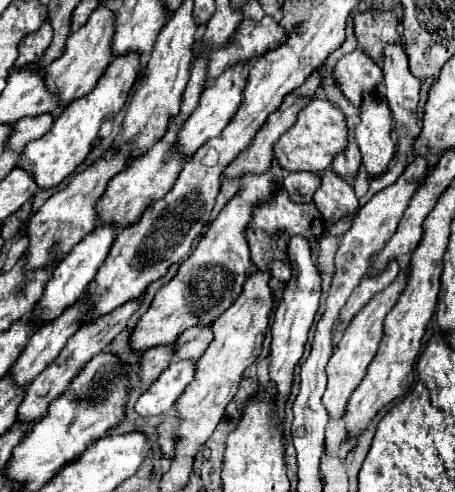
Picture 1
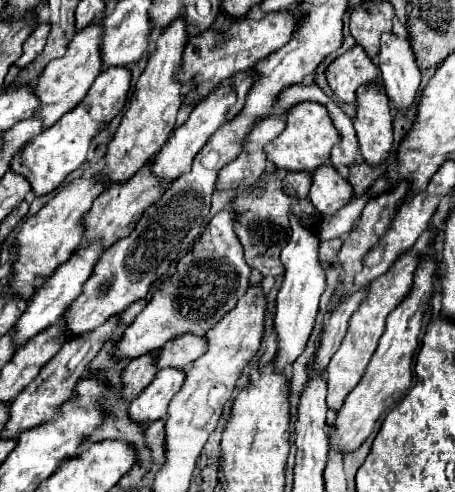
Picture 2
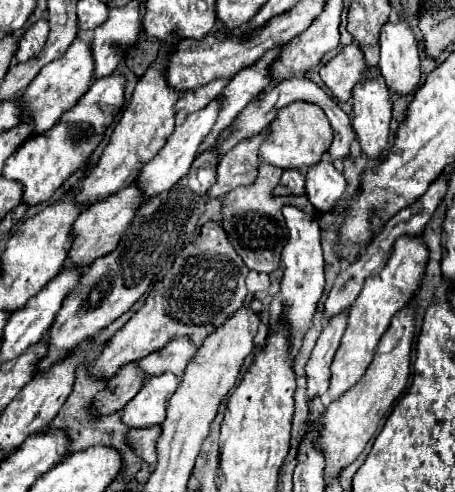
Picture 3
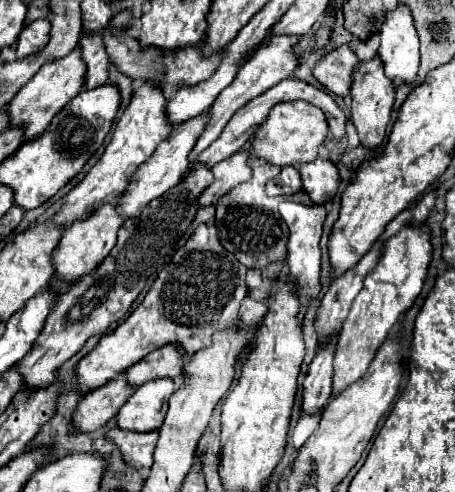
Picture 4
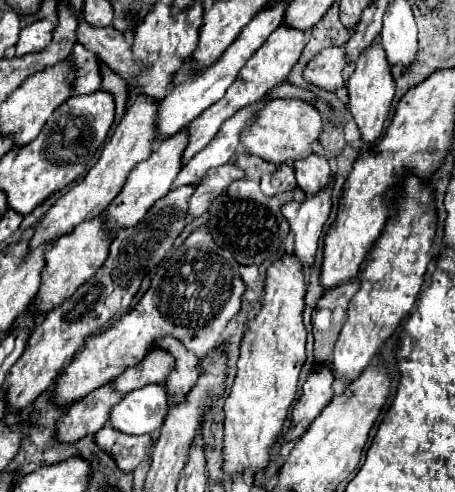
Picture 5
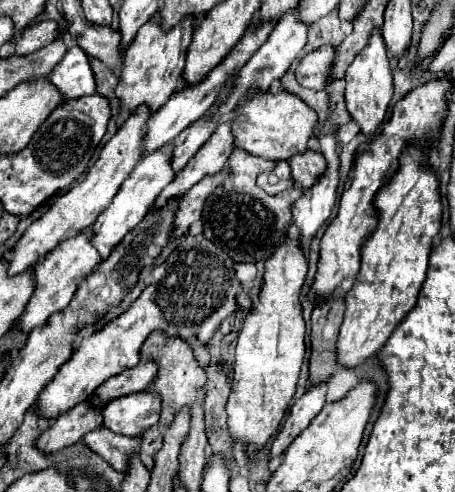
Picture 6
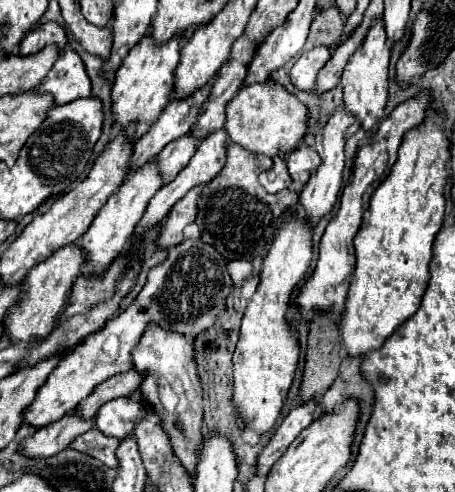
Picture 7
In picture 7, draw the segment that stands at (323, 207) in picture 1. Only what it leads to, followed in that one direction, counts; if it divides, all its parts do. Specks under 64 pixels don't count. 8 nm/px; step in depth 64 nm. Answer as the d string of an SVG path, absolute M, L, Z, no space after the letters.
M302 144L302 148L296 148L288 154L286 164L292 180L306 184L310 180L310 174L320 166L320 156L314 148Z

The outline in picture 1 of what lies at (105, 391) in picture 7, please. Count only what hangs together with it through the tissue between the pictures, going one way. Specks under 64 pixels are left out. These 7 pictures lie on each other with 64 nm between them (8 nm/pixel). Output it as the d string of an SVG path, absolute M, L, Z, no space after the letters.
M192 326L186 332L182 332L182 336L176 340L176 354L174 354L174 362L178 360L186 360L186 358L200 358L204 354L204 350L208 348L208 344L212 342L212 326Z

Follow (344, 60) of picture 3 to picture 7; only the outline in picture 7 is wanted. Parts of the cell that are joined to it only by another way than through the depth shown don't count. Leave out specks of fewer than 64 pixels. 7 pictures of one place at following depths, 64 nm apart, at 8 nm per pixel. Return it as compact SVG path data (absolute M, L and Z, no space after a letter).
M316 46L314 50L304 52L290 70L292 84L300 90L314 90L316 88L316 76L320 72L320 68L324 68L328 58L330 58L328 46Z

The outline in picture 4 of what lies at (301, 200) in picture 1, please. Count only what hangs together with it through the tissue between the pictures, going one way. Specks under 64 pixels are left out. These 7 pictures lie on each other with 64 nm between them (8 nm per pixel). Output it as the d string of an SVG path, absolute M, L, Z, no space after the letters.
M284 166L280 176L272 182L268 182L266 186L266 192L270 196L292 196L296 192L302 190L302 184L300 184L300 174L294 166Z

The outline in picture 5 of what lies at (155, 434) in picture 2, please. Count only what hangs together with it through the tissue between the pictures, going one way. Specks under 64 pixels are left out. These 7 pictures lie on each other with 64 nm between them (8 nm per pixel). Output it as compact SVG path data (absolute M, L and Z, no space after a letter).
M112 426L100 428L94 434L94 440L116 460L118 468L124 472L132 472L134 468L138 468L146 460L152 446L156 444L152 434L128 436L124 432L116 432Z

